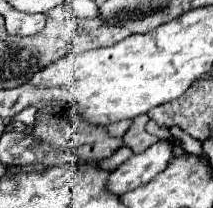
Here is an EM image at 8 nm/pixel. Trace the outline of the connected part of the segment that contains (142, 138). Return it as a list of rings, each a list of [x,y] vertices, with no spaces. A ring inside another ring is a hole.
[[[147,115],[135,117],[135,119],[131,121],[131,127],[127,129],[127,133],[123,135],[123,143],[129,145],[135,153],[145,151],[147,147],[151,147],[153,143],[159,141],[155,135],[149,135],[149,133],[145,131],[145,123],[147,123],[147,121],[149,121]]]

